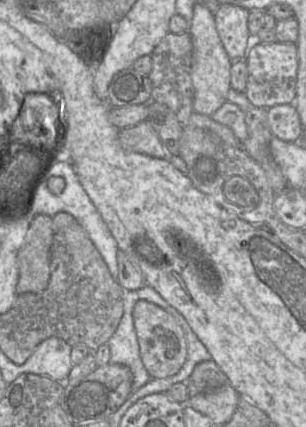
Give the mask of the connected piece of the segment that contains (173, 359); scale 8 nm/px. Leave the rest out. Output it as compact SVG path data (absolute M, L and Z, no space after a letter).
M146 300L135 303L132 316L141 359L150 377L167 378L178 373L186 361L188 344L176 319L161 307Z

